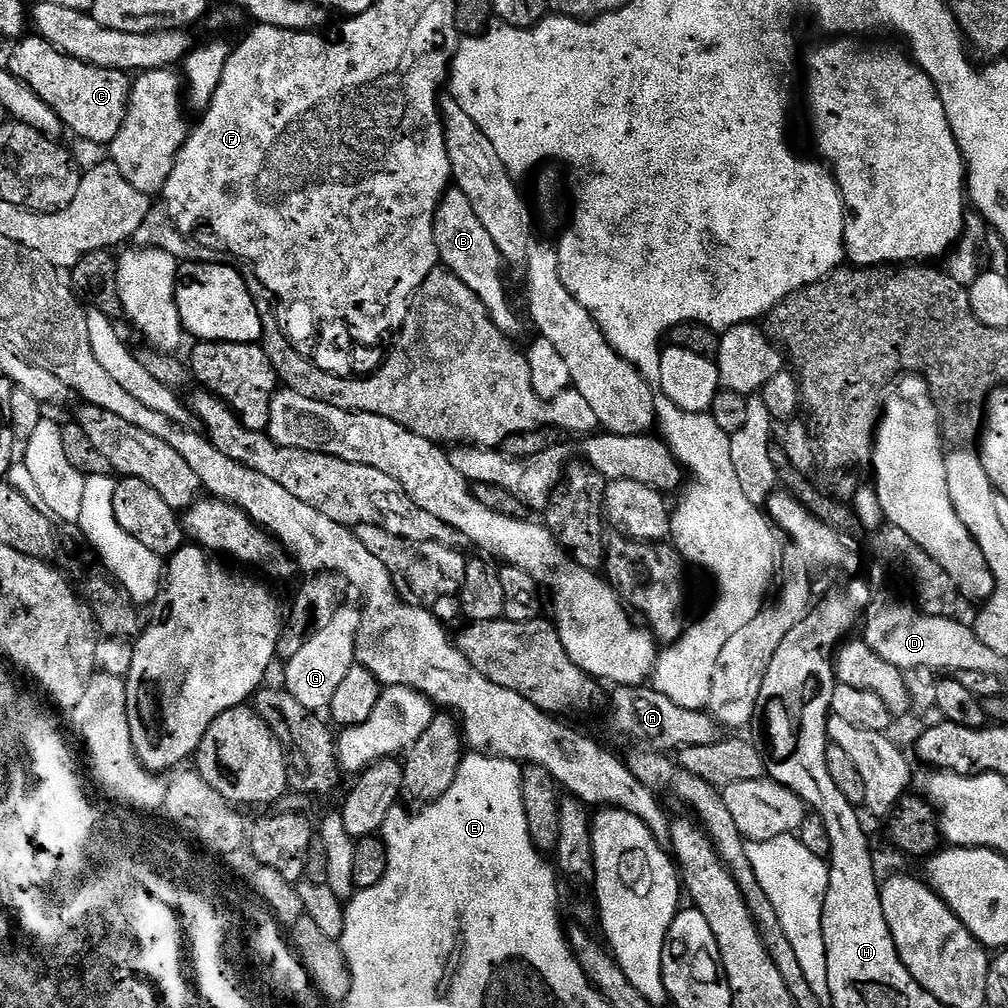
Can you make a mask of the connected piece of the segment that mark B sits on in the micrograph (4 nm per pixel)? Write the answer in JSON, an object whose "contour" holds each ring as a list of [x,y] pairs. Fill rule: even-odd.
{"contour":[[[449,187],[440,199],[440,205],[434,214],[434,242],[438,246],[440,264],[462,278],[462,282],[466,282],[466,286],[470,286],[470,290],[478,294],[503,332],[515,333],[516,312],[508,305],[508,292],[504,289],[506,265],[500,259],[498,246],[494,246],[494,238],[490,238],[490,233],[486,226],[482,226],[478,214],[474,214],[470,198],[466,198],[460,188]]]}

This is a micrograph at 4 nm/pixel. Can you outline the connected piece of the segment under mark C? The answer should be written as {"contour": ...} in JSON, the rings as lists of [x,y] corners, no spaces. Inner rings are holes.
{"contour":[[[35,34],[25,35],[11,45],[7,71],[14,74],[42,102],[46,102],[60,118],[60,123],[76,136],[92,144],[111,145],[113,138],[122,130],[126,118],[128,99],[132,93],[129,73],[87,64],[78,58],[62,54],[50,42]]]}

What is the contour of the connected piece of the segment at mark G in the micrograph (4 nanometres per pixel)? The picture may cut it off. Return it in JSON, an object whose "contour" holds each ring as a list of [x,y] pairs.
{"contour":[[[340,606],[329,624],[308,637],[305,644],[287,661],[284,672],[283,687],[286,691],[298,698],[306,710],[317,714],[323,713],[331,705],[342,678],[346,678],[346,670],[350,670],[356,663],[356,635],[360,625],[359,611],[354,607]]]}

